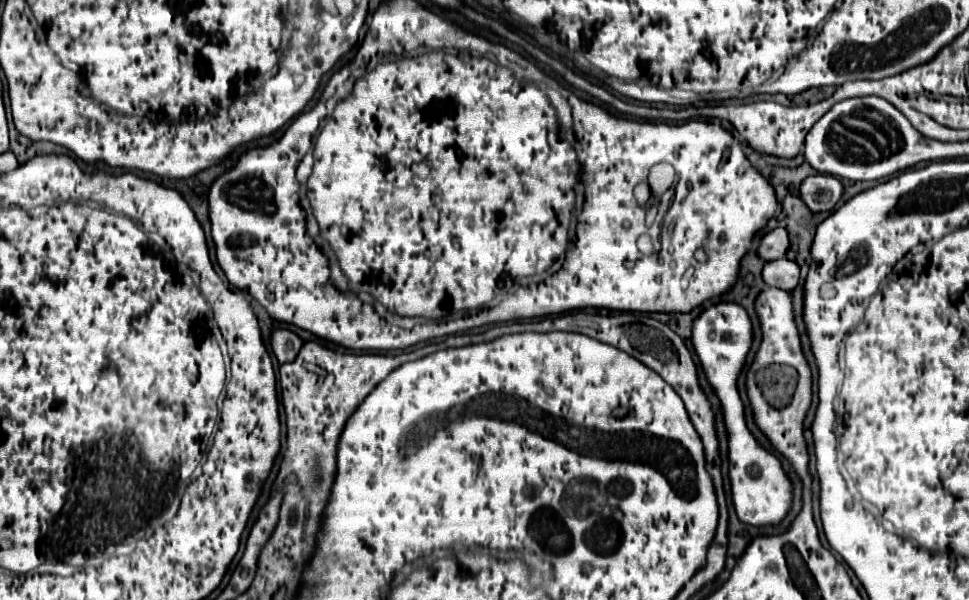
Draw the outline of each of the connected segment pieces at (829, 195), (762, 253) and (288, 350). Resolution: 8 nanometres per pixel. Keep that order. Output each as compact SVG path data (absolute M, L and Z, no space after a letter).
M826 174L808 176L800 184L800 198L812 212L826 212L836 206L842 196L842 184Z
M774 228L762 236L762 242L758 246L758 256L762 260L776 260L784 256L784 248L788 248L788 234L784 228Z
M276 328L270 334L270 346L272 346L272 352L278 358L278 362L284 364L284 362L292 362L296 358L296 354L300 352L302 340L298 334L294 334L288 328Z

